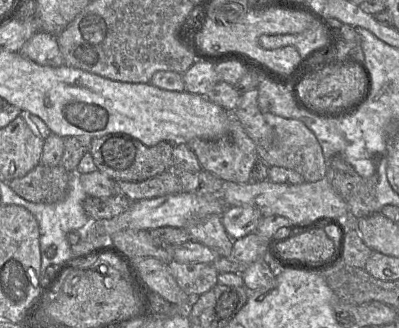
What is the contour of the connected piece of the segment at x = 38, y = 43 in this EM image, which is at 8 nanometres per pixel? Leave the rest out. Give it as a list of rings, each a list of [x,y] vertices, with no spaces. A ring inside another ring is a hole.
[[[37,31],[23,45],[19,53],[35,63],[49,67],[65,65],[60,52],[57,35],[45,31]]]

